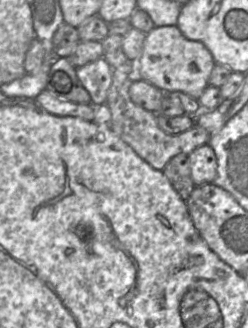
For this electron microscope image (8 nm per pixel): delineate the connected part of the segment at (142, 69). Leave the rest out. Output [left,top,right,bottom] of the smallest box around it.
[136,25,216,99]

